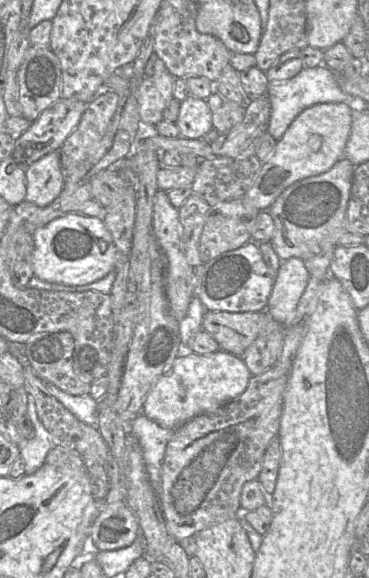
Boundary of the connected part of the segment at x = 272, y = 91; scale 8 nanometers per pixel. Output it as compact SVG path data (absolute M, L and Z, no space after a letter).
M325 65L313 68L304 67L296 76L283 81L270 81L267 96L271 105L268 132L278 142L282 139L295 118L305 109L321 103L346 103L349 106L353 98L340 88L336 73Z

